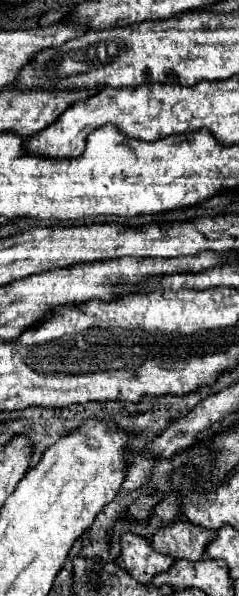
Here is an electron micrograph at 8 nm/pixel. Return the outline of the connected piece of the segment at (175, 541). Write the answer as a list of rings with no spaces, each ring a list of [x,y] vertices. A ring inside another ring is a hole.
[[[177,520],[171,526],[157,530],[151,540],[153,550],[161,554],[169,554],[175,560],[201,560],[203,556],[185,556],[185,554],[205,554],[205,548],[217,534],[213,530],[205,530],[201,526],[193,526],[187,520]]]

